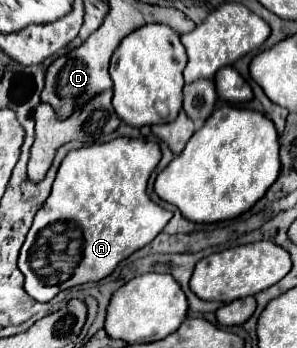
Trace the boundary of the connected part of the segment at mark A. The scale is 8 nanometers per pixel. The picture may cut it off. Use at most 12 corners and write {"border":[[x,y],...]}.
{"border":[[116,138],[66,154],[18,268],[50,302],[102,280],[172,212],[162,152]]}

